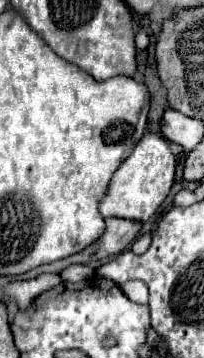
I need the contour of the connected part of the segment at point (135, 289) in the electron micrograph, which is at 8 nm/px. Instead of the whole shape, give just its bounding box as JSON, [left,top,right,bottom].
[121,281,149,305]

